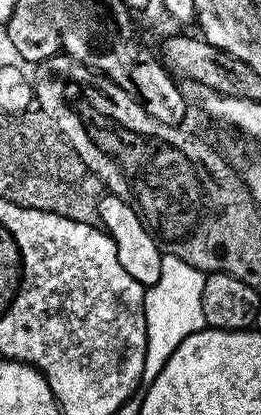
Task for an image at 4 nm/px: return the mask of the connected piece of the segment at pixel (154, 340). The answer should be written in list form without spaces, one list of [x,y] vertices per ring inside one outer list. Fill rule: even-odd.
[[[168,253],[162,254],[159,281],[155,281],[155,285],[148,288],[145,292],[147,349],[145,350],[145,364],[143,365],[143,373],[141,374],[140,381],[142,388],[149,387],[155,381],[155,377],[163,369],[163,365],[169,360],[171,353],[175,353],[175,349],[179,345],[183,345],[183,341],[187,341],[187,337],[191,337],[191,333],[206,330],[205,318],[203,317],[204,284],[205,275],[195,270],[191,265],[187,265],[187,261],[183,261],[179,257]]]

